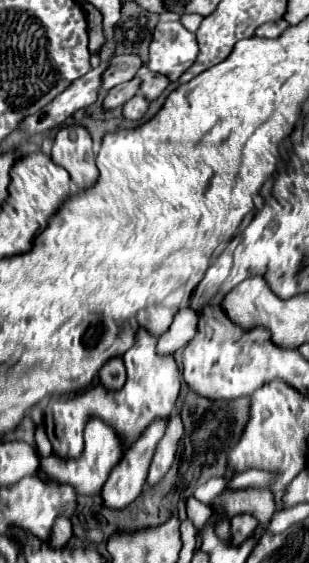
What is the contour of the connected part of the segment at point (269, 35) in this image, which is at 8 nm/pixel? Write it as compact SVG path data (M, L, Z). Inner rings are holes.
M281 19L281 21L273 21L273 23L261 25L261 27L255 31L255 35L257 35L257 37L265 37L265 39L275 39L275 37L279 37L287 27L289 27L287 21Z

